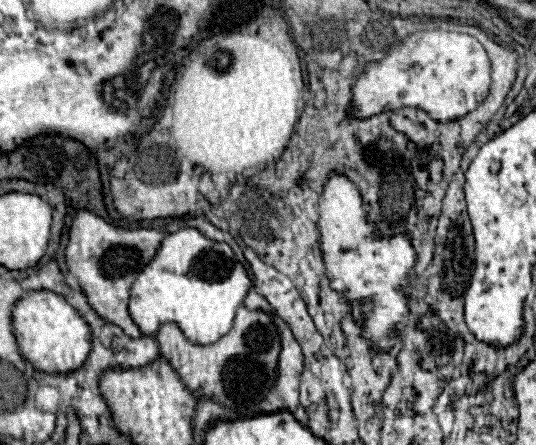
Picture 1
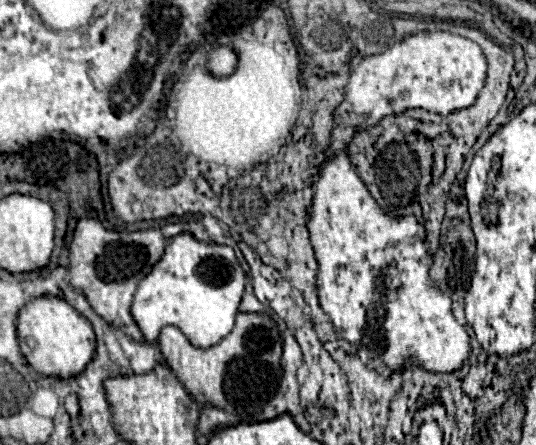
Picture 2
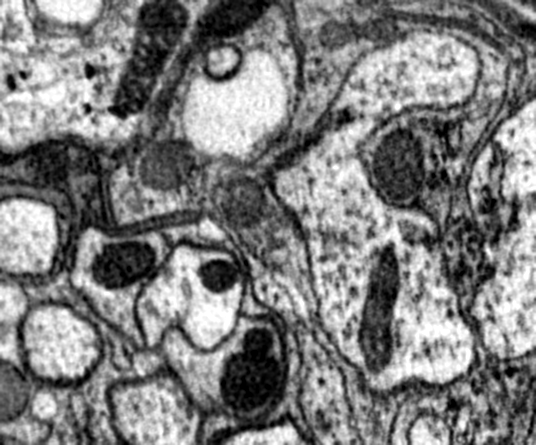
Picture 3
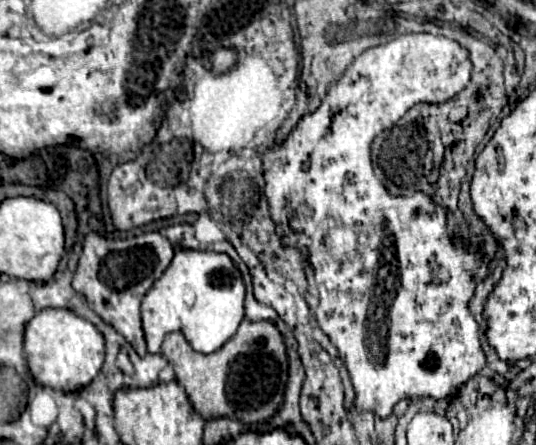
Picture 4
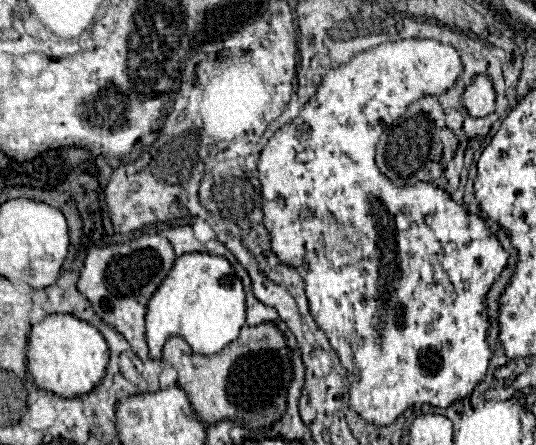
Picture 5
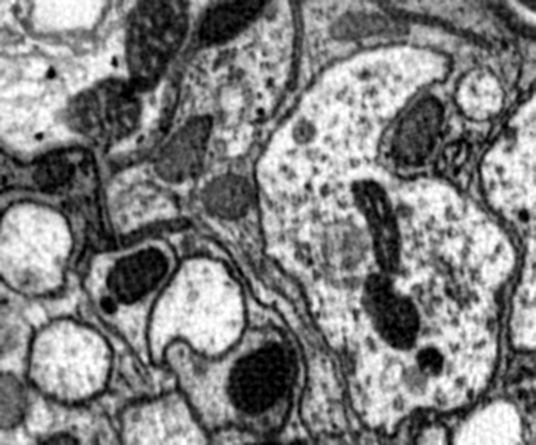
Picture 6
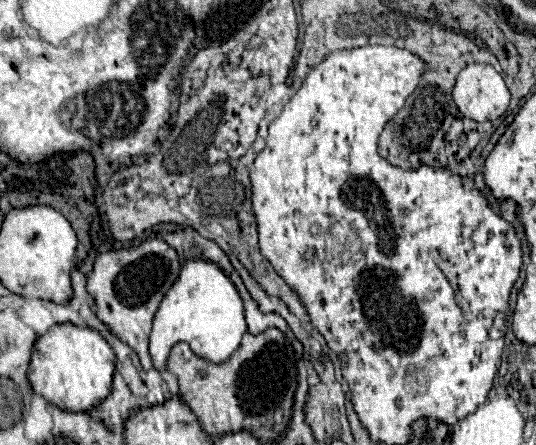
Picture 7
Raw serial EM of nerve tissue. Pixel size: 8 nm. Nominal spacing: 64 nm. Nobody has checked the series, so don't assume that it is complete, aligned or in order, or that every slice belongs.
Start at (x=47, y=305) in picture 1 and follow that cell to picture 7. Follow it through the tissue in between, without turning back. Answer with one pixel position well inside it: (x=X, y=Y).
(x=72, y=366)

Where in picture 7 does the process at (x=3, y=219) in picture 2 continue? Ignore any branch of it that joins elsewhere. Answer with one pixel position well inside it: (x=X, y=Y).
(x=33, y=257)

